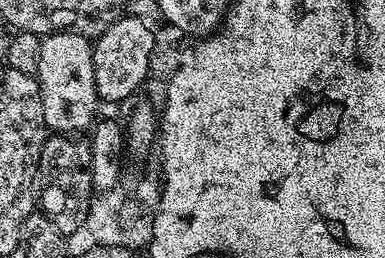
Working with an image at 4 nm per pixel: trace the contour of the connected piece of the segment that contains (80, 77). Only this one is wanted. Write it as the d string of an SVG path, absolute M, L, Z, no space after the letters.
M52 32L40 41L36 79L40 82L44 127L52 134L87 133L97 119L93 41L76 32Z

